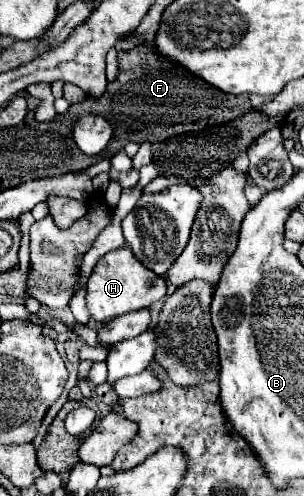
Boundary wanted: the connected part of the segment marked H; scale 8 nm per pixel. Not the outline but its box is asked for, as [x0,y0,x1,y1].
[86,246,166,322]

